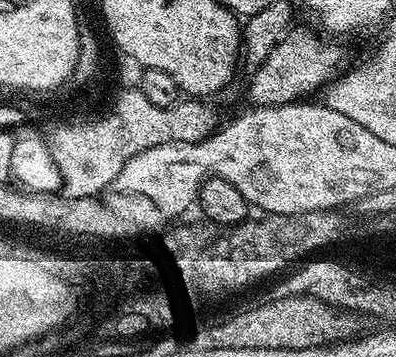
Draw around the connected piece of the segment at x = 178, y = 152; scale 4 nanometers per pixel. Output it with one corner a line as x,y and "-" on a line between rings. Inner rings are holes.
206,139
195,144
180,141
159,144
134,156
122,168
114,188
131,195
141,195
171,215
181,215
196,206
203,184
211,175
207,157

